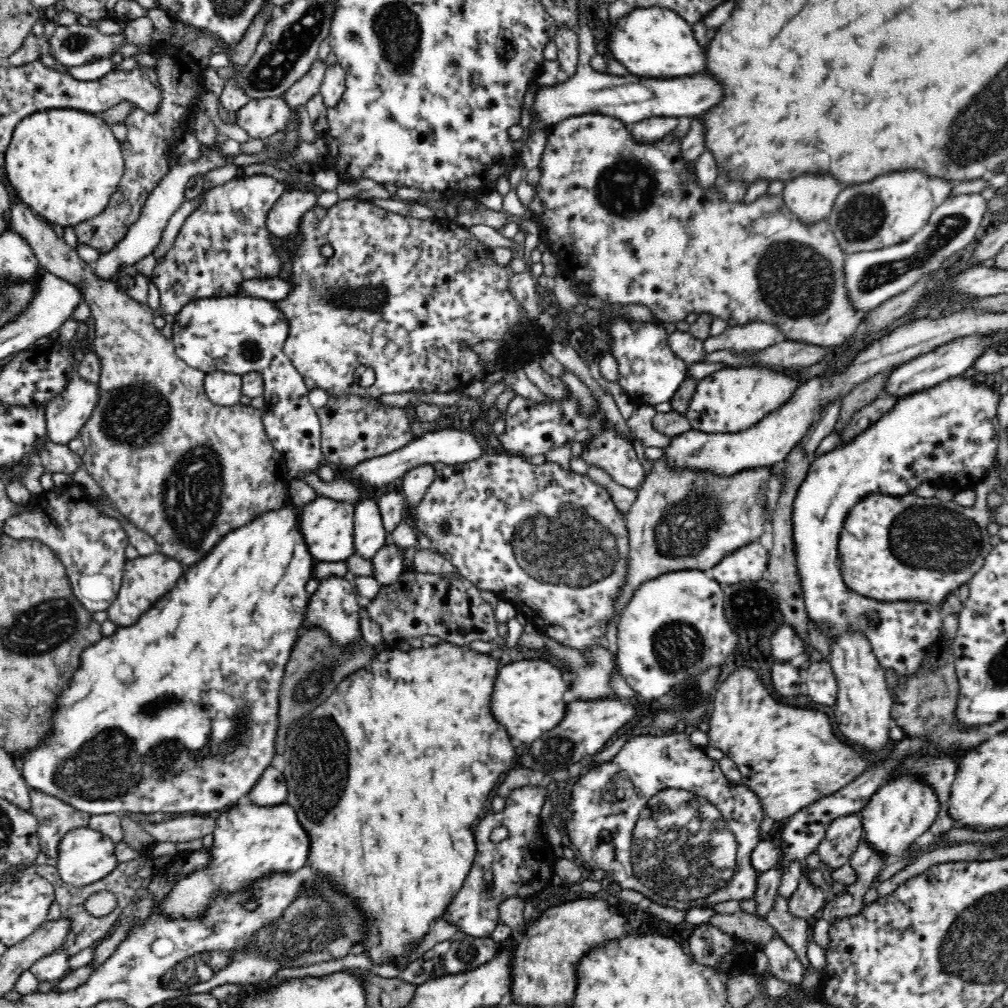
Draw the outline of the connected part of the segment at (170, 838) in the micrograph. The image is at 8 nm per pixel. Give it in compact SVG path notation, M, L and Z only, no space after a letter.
M188 815L184 818L173 818L161 824L144 824L148 834L154 836L156 842L192 842L202 839L206 834L214 833L217 820L202 815Z

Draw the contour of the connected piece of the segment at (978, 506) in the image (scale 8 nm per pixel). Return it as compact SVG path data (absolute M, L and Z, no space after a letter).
M996 461L979 484L976 502L970 508L961 508L952 501L940 501L935 496L923 498L913 493L899 497L880 493L866 494L846 515L839 538L840 570L846 586L878 602L923 602L938 607L948 594L970 582L972 576L982 568L986 555L990 554L993 545L988 535L991 520L986 497L1002 483L1001 468Z

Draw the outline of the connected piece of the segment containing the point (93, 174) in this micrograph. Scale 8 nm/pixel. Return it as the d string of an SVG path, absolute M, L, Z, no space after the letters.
M51 108L37 110L15 126L1 171L11 192L16 192L15 198L56 229L64 229L88 221L105 210L120 184L124 168L121 143L103 118L81 110Z

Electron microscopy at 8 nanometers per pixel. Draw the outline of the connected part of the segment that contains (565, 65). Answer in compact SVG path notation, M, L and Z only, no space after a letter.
M560 24L553 37L557 46L557 61L561 68L562 82L566 82L575 72L579 60L579 38L576 32Z

